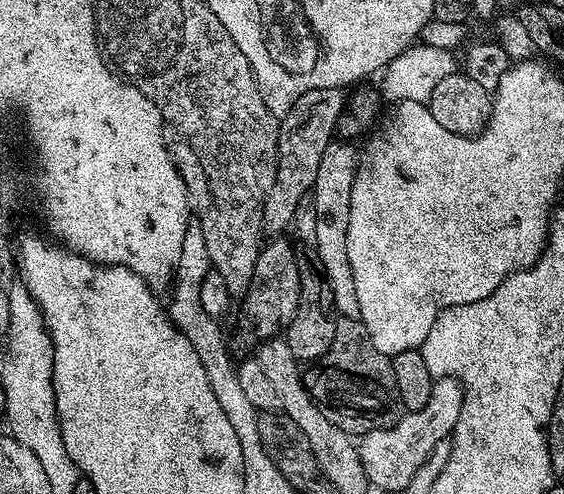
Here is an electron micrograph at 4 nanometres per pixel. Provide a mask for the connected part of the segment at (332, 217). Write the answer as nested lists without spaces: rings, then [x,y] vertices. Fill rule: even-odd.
[[[334,139],[319,159],[319,175],[311,190],[313,197],[313,238],[311,244],[323,263],[327,283],[331,283],[334,310],[342,318],[359,318],[359,299],[355,295],[355,275],[351,275],[351,263],[347,259],[347,219],[351,215],[351,183],[355,183],[355,171],[359,160],[358,150],[352,149],[348,140]]]

